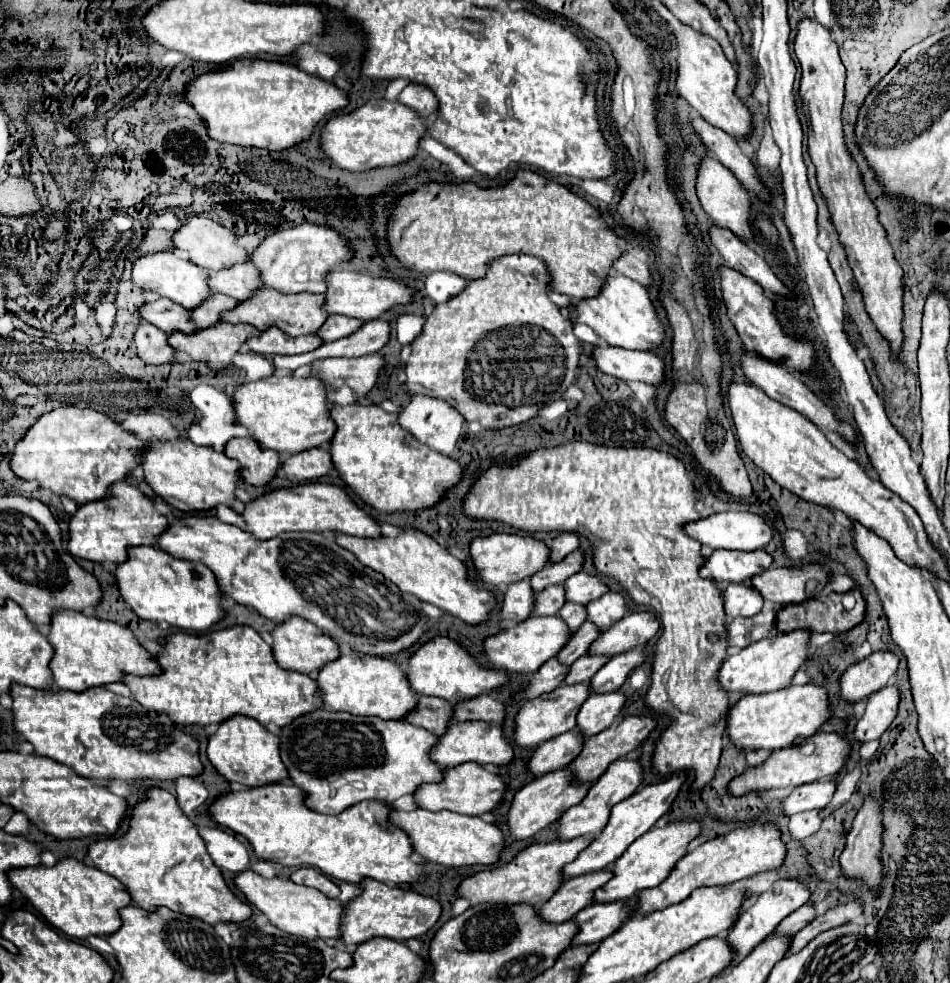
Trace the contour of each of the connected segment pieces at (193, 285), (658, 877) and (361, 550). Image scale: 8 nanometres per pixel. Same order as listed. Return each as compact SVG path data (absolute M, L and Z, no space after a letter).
M171 250L151 252L151 254L145 254L145 256L131 260L131 280L135 286L149 290L149 292L155 292L159 296L165 296L165 298L181 304L183 308L199 306L201 300L205 300L211 294L211 290L207 288L207 278L209 278L209 270L199 268L185 258L179 258Z
M681 820L681 822L671 822L665 826L653 826L649 832L639 836L625 850L625 854L621 854L609 866L609 870L613 872L613 878L595 892L593 900L595 902L617 902L617 900L631 898L637 890L657 886L659 882L663 882L665 876L669 876L669 870L673 870L675 862L687 852L687 844L699 834L699 830L701 826L695 820Z
M401 528L395 538L379 536L379 538L357 538L349 534L333 534L335 542L345 550L351 550L357 560L375 572L383 574L385 580L393 582L401 592L413 594L423 602L431 602L439 606L443 612L449 612L469 624L485 622L491 608L495 606L495 598L489 590L479 588L467 578L467 568L453 554L449 554L441 544L437 544L431 536L415 528Z

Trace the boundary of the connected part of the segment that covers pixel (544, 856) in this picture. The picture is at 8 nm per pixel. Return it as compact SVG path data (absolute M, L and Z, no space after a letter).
M573 838L561 842L547 842L547 844L531 844L521 850L511 862L501 864L491 870L483 870L471 876L465 876L457 888L457 898L465 898L475 904L529 904L541 906L549 900L553 890L563 882L561 868L577 858L577 854L591 842L591 838Z

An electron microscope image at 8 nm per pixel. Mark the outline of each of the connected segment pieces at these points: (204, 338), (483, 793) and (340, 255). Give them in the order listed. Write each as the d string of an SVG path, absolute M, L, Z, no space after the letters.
M217 322L215 326L195 330L185 334L181 330L173 330L169 334L169 346L189 354L193 360L211 362L215 370L223 370L231 364L231 358L243 346L245 338L259 334L251 324L229 324Z
M465 762L453 768L443 768L443 780L437 784L421 784L413 792L413 798L421 808L431 810L431 812L451 810L451 812L459 812L467 816L479 816L483 812L493 810L501 802L503 792L505 792L505 784L497 774L487 772L475 762Z
M301 224L289 230L279 230L267 236L253 252L249 252L247 262L259 270L259 278L267 288L295 294L295 292L325 292L325 274L331 272L335 264L349 260L351 250L347 242L331 228L317 224Z

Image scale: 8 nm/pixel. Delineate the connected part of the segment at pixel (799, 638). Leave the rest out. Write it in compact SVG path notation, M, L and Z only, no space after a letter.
M793 630L789 634L773 632L767 638L743 648L739 654L727 656L717 672L717 680L727 692L763 694L781 690L789 686L793 674L807 660L807 638L809 638L807 630Z

